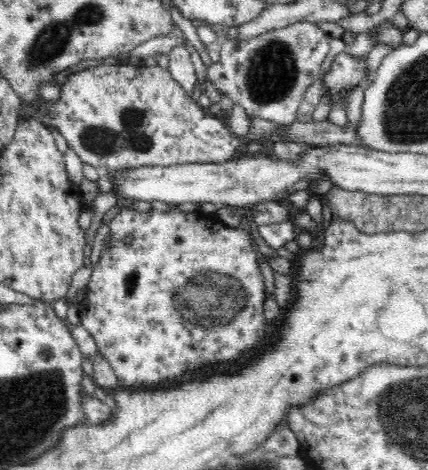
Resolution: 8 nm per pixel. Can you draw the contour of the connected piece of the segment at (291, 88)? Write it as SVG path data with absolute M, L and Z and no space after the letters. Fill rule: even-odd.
M297 21L284 28L258 33L250 37L250 42L226 39L218 50L220 62L208 67L208 78L218 90L222 90L222 98L228 96L236 104L242 104L250 119L290 125L297 120L299 104L306 89L320 80L330 40L330 35L311 21ZM260 100L262 104L278 106L260 106Z

